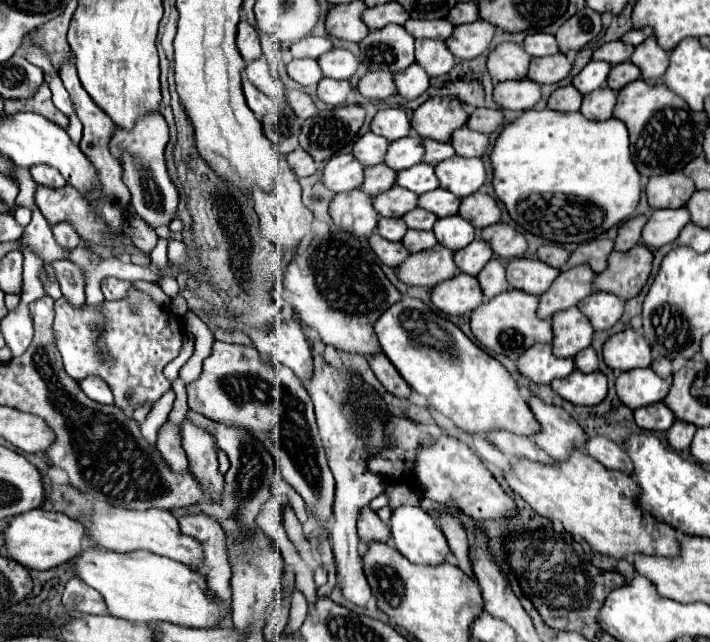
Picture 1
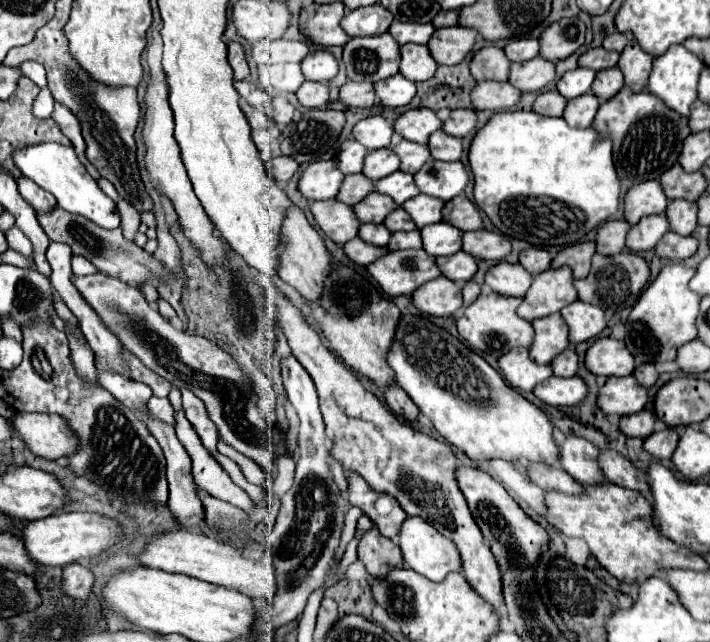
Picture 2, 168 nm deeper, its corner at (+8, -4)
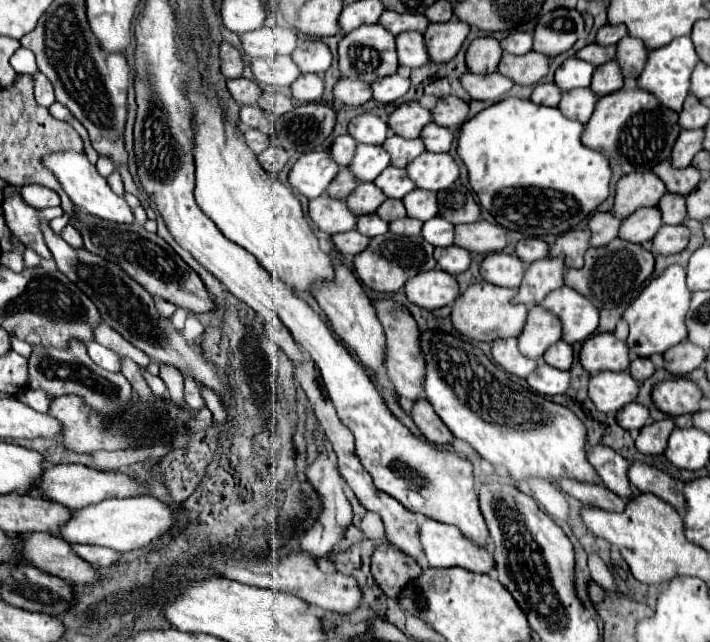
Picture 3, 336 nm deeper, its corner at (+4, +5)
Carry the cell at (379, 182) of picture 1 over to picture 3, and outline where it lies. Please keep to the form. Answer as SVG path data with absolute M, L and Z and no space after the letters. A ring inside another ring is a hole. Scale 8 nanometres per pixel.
M342 167L342 169L338 171L336 179L328 185L326 195L334 197L334 199L346 199L346 197L356 189L356 185L358 185L358 181L356 181L354 175L350 173L350 169L348 169L348 167Z

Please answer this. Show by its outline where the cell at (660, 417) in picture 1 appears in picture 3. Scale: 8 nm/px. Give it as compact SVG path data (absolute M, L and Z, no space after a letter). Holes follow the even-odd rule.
M628 403L628 405L624 405L622 409L616 411L616 423L618 423L622 429L626 429L626 431L636 433L636 431L640 431L644 425L650 423L650 413L648 413L648 409L646 409L644 405L640 405L640 403Z

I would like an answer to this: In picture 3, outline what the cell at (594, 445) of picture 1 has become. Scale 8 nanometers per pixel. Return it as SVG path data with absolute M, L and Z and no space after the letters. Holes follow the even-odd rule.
M632 463L630 471L628 471L630 483L642 491L642 493L652 493L660 499L664 499L666 503L670 503L678 513L684 511L684 495L678 487L678 483L666 475L664 471L644 465L644 463Z

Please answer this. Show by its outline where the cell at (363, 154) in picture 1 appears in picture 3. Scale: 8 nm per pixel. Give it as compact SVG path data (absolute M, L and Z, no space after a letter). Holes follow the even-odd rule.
M340 135L332 141L332 147L330 147L330 155L332 159L338 163L338 165L348 165L354 157L354 151L356 151L356 141L350 137L350 135Z

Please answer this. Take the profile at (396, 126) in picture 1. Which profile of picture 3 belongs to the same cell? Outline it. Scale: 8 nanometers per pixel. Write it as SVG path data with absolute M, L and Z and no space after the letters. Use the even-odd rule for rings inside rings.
M362 113L354 117L348 125L348 133L358 141L358 143L372 143L372 145L382 145L384 139L388 137L388 125L372 113Z

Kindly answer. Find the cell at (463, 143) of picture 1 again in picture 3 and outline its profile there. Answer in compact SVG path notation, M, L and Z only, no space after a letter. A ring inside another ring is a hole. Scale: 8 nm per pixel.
M428 123L424 127L424 131L420 133L420 139L424 141L424 147L428 151L440 153L440 151L448 151L450 149L454 135L452 135L450 129L444 129L444 127L436 125L436 123Z

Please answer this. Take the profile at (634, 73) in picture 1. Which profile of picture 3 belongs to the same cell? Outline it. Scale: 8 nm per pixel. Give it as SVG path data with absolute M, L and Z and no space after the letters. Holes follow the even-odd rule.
M608 61L600 67L594 69L592 75L592 85L590 89L596 93L596 97L604 97L608 93L614 93L618 89L622 89L622 73L616 61Z

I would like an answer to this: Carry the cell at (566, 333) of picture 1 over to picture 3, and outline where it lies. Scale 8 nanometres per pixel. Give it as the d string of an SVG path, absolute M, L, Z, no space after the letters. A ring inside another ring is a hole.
M530 307L524 331L520 333L518 349L528 359L542 359L544 351L560 341L562 323L552 311L544 311L542 307Z

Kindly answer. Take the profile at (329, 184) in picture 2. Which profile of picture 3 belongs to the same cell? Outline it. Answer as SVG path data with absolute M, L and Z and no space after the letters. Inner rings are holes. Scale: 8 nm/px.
M312 151L302 155L288 173L288 183L308 199L322 195L328 183L336 177L340 165L332 161L326 151Z

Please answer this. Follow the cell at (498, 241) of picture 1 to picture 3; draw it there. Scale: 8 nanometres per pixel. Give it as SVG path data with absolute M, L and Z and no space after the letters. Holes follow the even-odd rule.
M476 221L470 225L456 225L456 247L462 247L470 253L494 253L506 247L504 227L492 225L488 221Z

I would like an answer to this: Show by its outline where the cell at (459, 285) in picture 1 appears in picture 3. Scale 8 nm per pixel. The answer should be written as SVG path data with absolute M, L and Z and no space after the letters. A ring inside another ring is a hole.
M432 269L408 279L404 291L408 301L412 301L414 305L424 309L440 309L454 303L454 299L458 297L458 283L450 273Z

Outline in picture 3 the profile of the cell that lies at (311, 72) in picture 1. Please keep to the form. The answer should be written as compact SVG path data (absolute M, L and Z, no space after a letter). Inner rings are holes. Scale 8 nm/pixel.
M272 57L272 59L254 59L252 61L252 73L258 83L282 87L290 85L298 75L298 67L290 57Z

